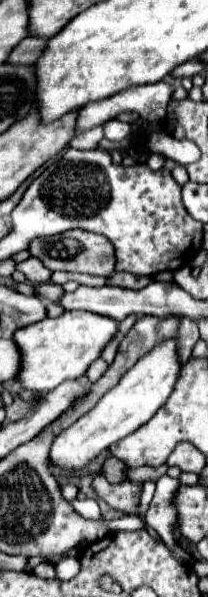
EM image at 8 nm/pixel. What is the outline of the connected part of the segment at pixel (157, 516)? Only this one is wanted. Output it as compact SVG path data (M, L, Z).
M165 474L157 480L155 496L149 504L149 510L145 514L145 522L157 530L157 534L169 544L173 556L180 562L187 563L190 556L181 547L178 547L173 536L173 524L177 520L177 508L173 504L175 494L179 490L181 482Z

